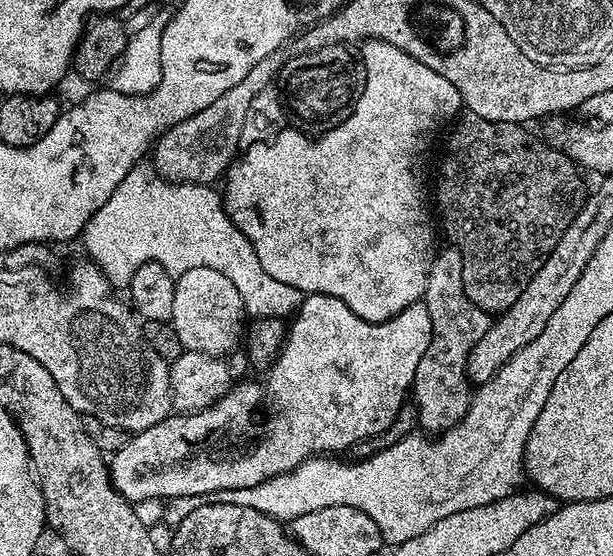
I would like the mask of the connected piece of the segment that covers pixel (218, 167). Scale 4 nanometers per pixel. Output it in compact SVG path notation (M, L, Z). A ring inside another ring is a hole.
M280 52L262 58L262 62L258 62L258 66L254 66L254 70L250 70L250 74L246 74L246 78L238 82L238 86L226 90L226 94L219 96L215 102L210 102L210 106L198 110L194 118L186 118L186 122L178 122L169 128L155 141L150 152L155 175L169 184L215 185L227 172L228 165L237 159L242 125L250 110L250 102L264 88L269 87L271 80L268 79L277 75L281 64Z

